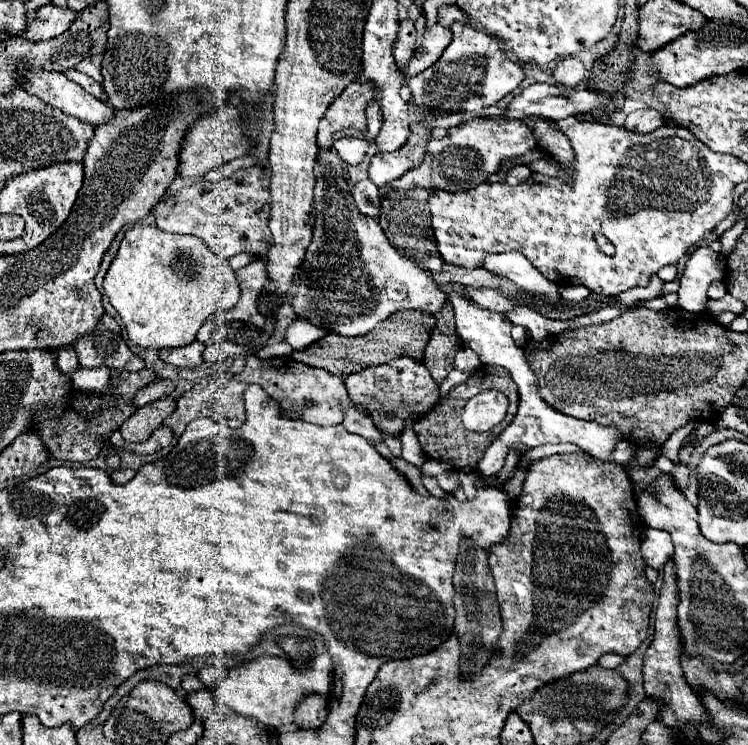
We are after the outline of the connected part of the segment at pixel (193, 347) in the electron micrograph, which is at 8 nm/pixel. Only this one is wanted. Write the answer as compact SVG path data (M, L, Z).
M194 341L184 347L160 349L158 355L162 361L176 365L176 367L196 367L202 363L202 351L204 351L204 345L200 341Z

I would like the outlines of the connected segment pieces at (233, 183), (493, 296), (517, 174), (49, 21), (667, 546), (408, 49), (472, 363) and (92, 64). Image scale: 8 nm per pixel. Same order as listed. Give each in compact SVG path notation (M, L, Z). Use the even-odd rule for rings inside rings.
M246 167L216 183L198 181L180 189L174 197L154 207L156 225L168 233L184 233L200 237L216 255L230 259L238 253L256 253L264 257L272 237L268 231L270 219L270 175L268 167Z
M440 285L440 291L448 297L450 293L460 293L466 299L470 299L474 305L482 307L482 309L490 309L490 311L498 311L498 313L506 313L508 309L516 307L518 303L512 303L508 299L504 299L502 293L492 291L492 289L476 289L476 287L468 287L468 285Z
M514 165L512 169L508 169L508 173L506 173L506 183L508 185L518 185L518 183L524 183L528 177L530 177L530 169L528 169L528 165Z
M52 3L44 5L38 9L36 23L28 23L28 31L22 37L30 41L46 41L46 39L58 37L70 29L76 17L78 17L78 11L62 9Z
M646 529L642 537L642 557L646 565L650 565L656 571L662 571L666 559L672 555L672 539L666 531L660 529Z
M404 19L400 23L400 33L394 43L394 61L396 61L396 67L404 73L404 77L406 77L408 61L412 59L412 53L414 53L414 41L416 41L414 23L410 19Z
M462 347L458 353L456 353L456 359L454 359L454 365L458 369L466 369L466 373L474 373L478 367L480 367L480 359L478 355L470 349L470 347Z
M92 55L92 57L84 59L84 61L80 61L80 63L76 65L76 69L80 69L80 71L82 71L82 73L86 73L86 75L90 75L94 81L102 83L100 63L102 63L102 55Z

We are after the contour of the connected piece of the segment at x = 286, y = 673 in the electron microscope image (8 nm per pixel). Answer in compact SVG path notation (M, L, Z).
M322 653L314 659L314 663L298 673L288 665L286 659L282 657L272 657L272 655L262 655L256 657L244 665L232 667L218 683L214 689L214 697L222 703L226 703L230 709L234 709L240 715L254 717L264 725L270 725L274 729L280 729L286 723L294 721L294 709L296 703L302 699L304 693L316 691L326 695L330 691L332 683L332 659L328 653Z

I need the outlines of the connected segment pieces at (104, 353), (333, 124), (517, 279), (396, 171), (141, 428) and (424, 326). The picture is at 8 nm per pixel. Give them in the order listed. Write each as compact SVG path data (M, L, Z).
M104 313L96 327L76 339L74 349L78 353L78 361L82 367L108 367L108 369L126 369L126 371L140 371L144 369L144 361L130 351L126 345L120 325L114 317Z
M352 81L328 107L326 117L320 121L318 127L318 145L328 147L332 145L332 135L338 129L354 127L366 129L366 107L374 99L374 85Z
M508 251L508 253L498 253L498 255L488 255L482 261L482 267L486 271L490 271L492 275L498 277L506 277L510 281L514 281L518 287L536 293L536 295L546 295L550 299L560 299L558 295L558 285L544 279L530 263L524 255L516 253L516 251Z
M418 123L412 129L406 145L400 147L396 153L378 153L372 157L368 171L370 179L378 187L392 183L394 179L400 179L406 171L418 167L424 161L428 141L430 141L430 127L426 123Z
M162 397L154 403L148 403L148 405L140 407L120 427L120 433L122 433L124 441L130 441L130 443L146 441L152 435L152 431L156 427L160 427L168 415L172 415L174 409L176 409L176 399L172 399L172 397Z
M396 311L366 335L342 337L336 333L328 333L324 339L308 347L308 351L294 351L292 359L310 367L322 367L322 369L332 367L332 373L340 377L358 373L370 365L380 365L398 357L412 357L422 361L422 351L430 339L430 323L434 323L434 317L422 311Z

